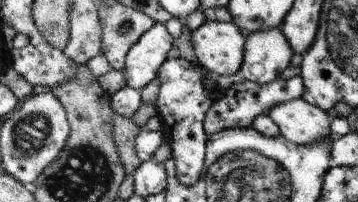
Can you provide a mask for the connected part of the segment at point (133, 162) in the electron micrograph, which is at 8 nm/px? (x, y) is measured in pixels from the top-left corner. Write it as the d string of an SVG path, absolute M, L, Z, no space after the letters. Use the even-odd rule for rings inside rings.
M116 114L113 118L113 142L126 175L131 175L143 163L136 156L134 140L141 130L132 119Z

